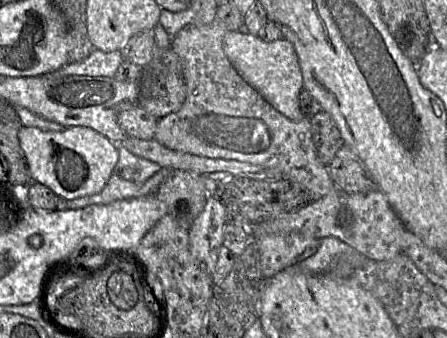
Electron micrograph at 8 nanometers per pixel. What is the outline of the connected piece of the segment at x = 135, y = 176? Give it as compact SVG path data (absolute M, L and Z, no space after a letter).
M118 146L118 152L118 162L103 190L97 194L68 200L68 209L81 209L93 204L106 205L117 200L140 197L141 185L162 168L153 161L134 155L123 146Z

